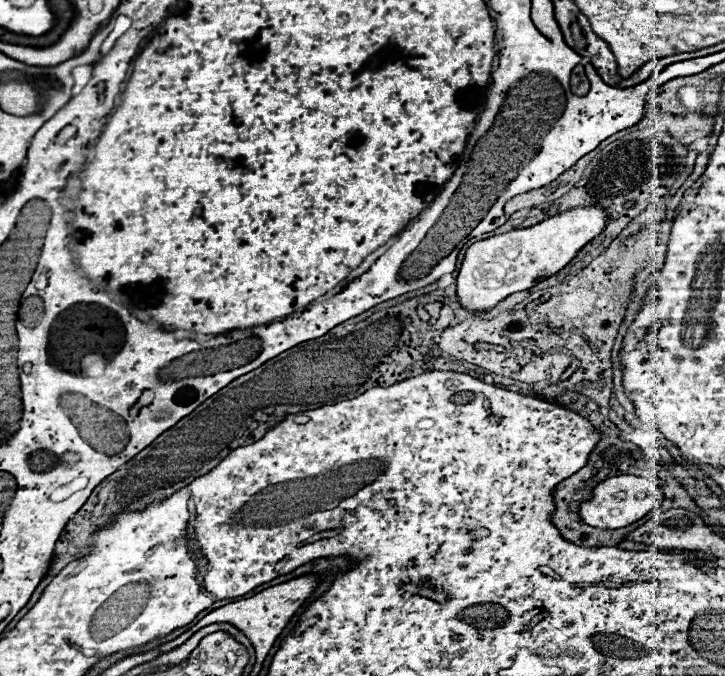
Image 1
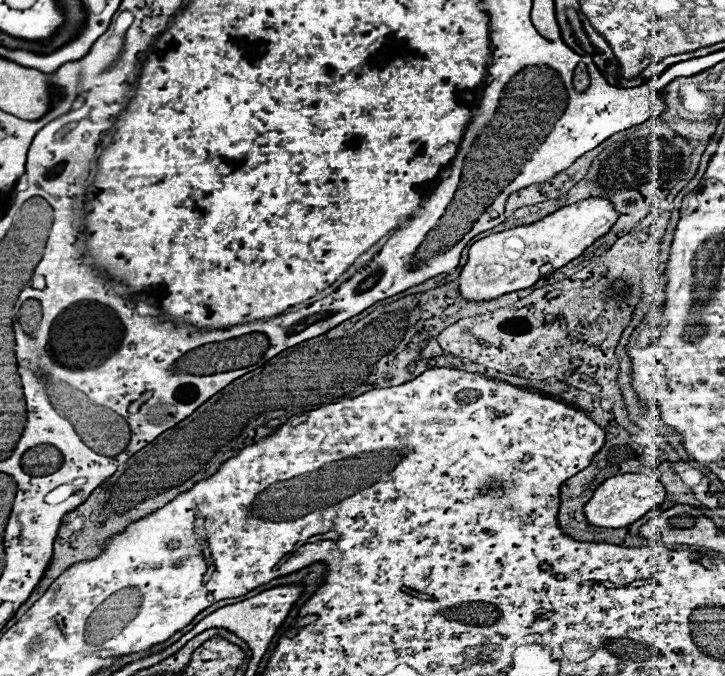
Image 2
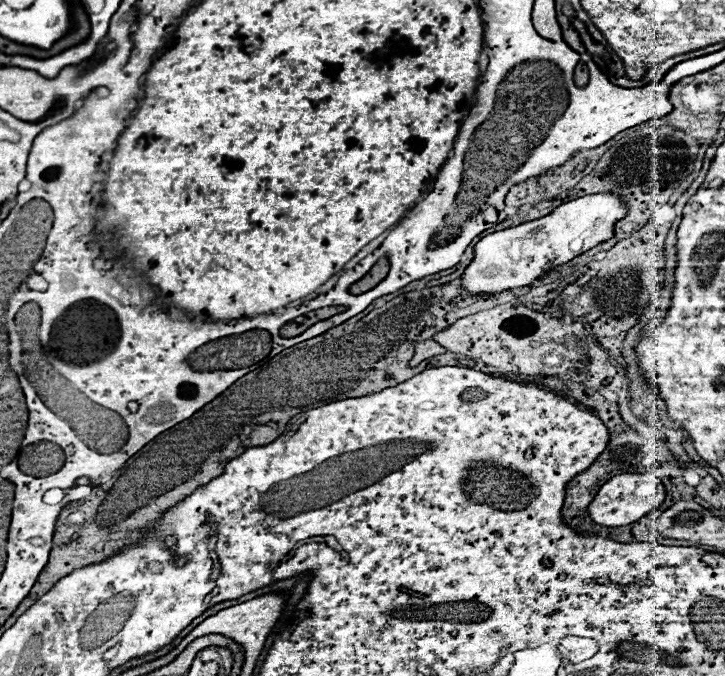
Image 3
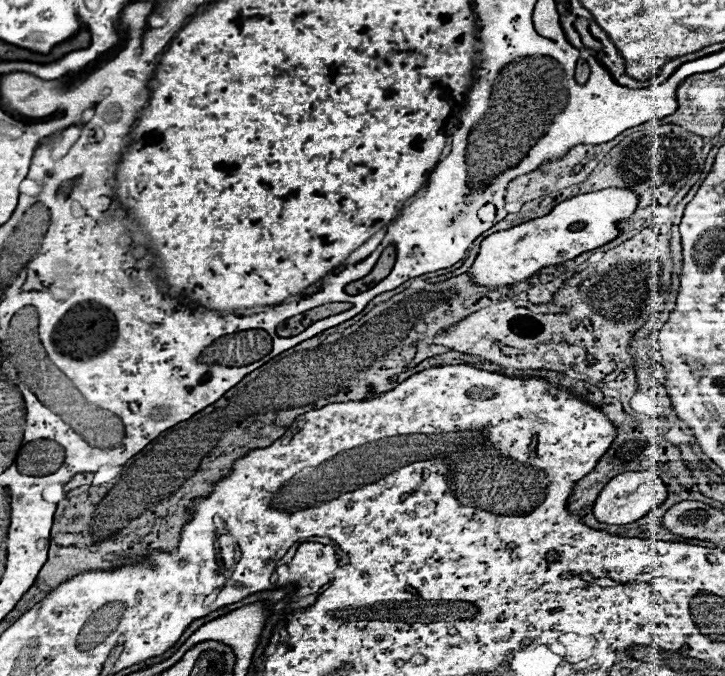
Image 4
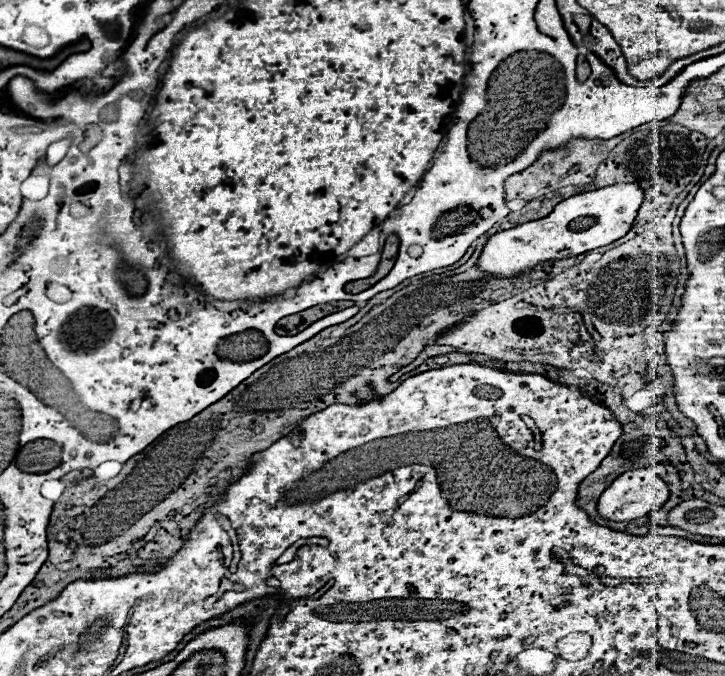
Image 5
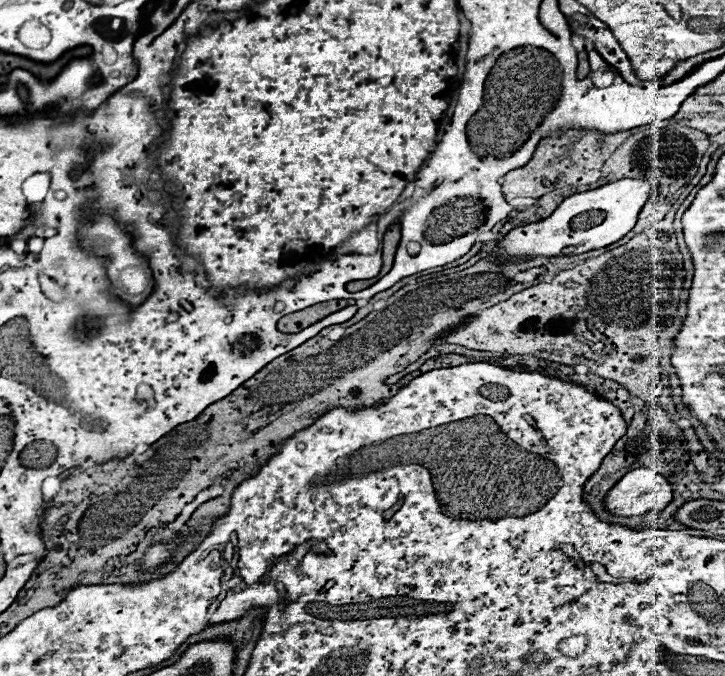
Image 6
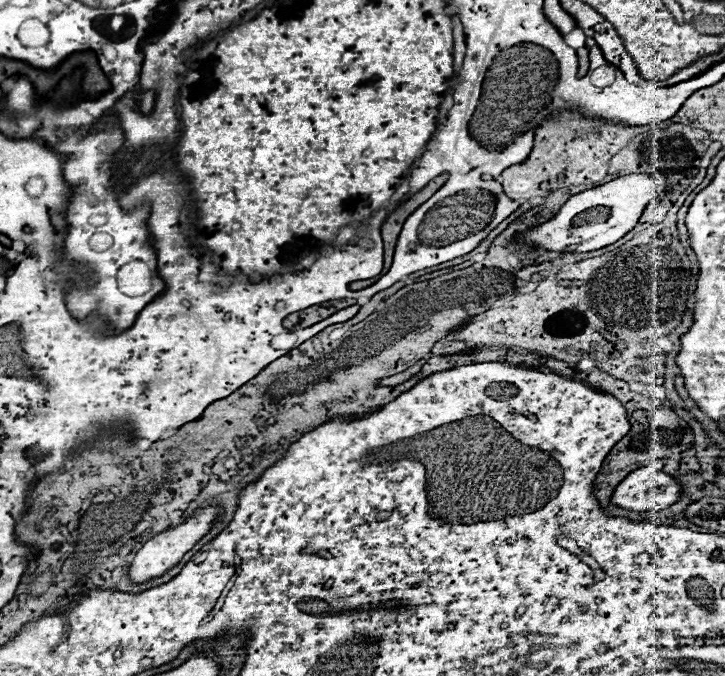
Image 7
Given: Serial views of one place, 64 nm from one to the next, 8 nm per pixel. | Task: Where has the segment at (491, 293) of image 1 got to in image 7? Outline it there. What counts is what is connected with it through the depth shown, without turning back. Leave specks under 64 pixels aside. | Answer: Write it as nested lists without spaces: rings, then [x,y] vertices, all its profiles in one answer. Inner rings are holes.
[[[656,172],[656,174],[626,174],[620,176],[608,184],[584,190],[580,194],[570,196],[570,200],[560,208],[560,212],[548,220],[546,224],[528,230],[526,234],[520,234],[518,240],[524,240],[528,244],[536,244],[540,248],[548,248],[554,252],[590,252],[590,250],[600,250],[604,246],[610,246],[614,242],[618,242],[624,234],[628,234],[638,218],[644,214],[646,206],[652,202],[658,202],[668,190],[666,184],[666,174],[664,172]],[[598,206],[602,206],[604,210],[608,210],[608,218],[606,220],[592,220],[592,218],[584,218],[584,212],[588,210],[596,210]],[[578,214],[582,214],[582,224],[576,222]]]

